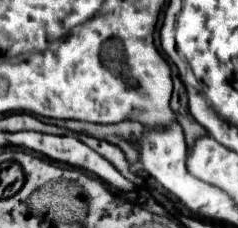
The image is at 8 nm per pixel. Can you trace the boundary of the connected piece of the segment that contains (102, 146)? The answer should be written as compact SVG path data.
M59 127L59 129L63 129L63 135L60 136L74 135L79 141L83 141L85 145L89 145L93 151L97 151L99 155L103 155L119 173L123 173L123 177L127 177L127 179L133 181L135 185L139 183L139 177L131 173L131 169L129 169L129 165L127 165L127 161L125 161L125 157L123 157L123 151L121 151L119 147L115 147L115 145L111 145L111 143L107 143L107 141L99 141L99 139L87 137L87 135L83 135L83 133L73 133L62 127Z

